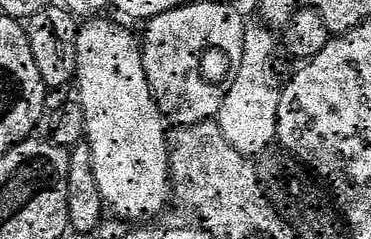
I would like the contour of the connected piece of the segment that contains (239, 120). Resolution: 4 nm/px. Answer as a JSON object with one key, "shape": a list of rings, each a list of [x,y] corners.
{"shape":[[[249,20],[244,26],[242,64],[239,65],[238,75],[234,75],[234,83],[230,83],[230,91],[226,91],[222,107],[214,118],[232,146],[245,155],[259,154],[271,146],[268,144],[276,141],[276,116],[281,90],[278,81],[276,85],[276,69],[272,66],[276,45],[278,49],[277,38],[276,41],[272,38],[273,30],[267,24],[256,21]]]}

